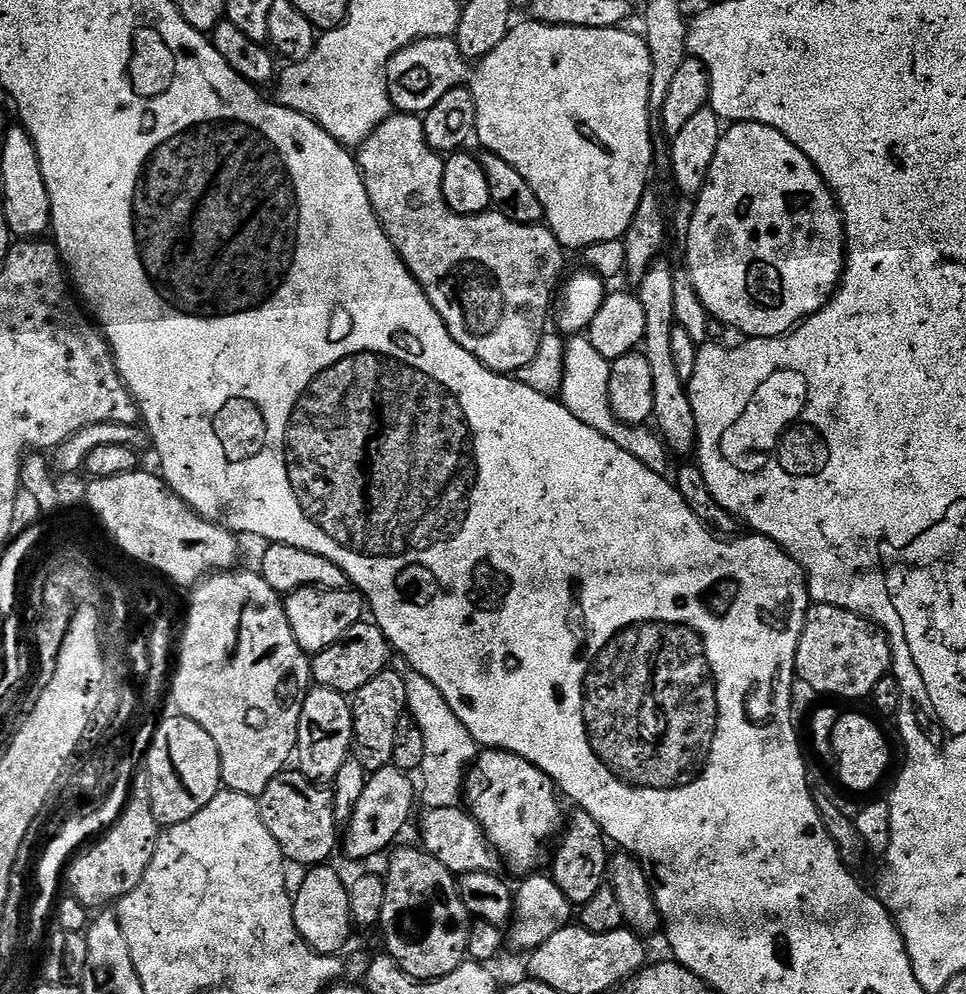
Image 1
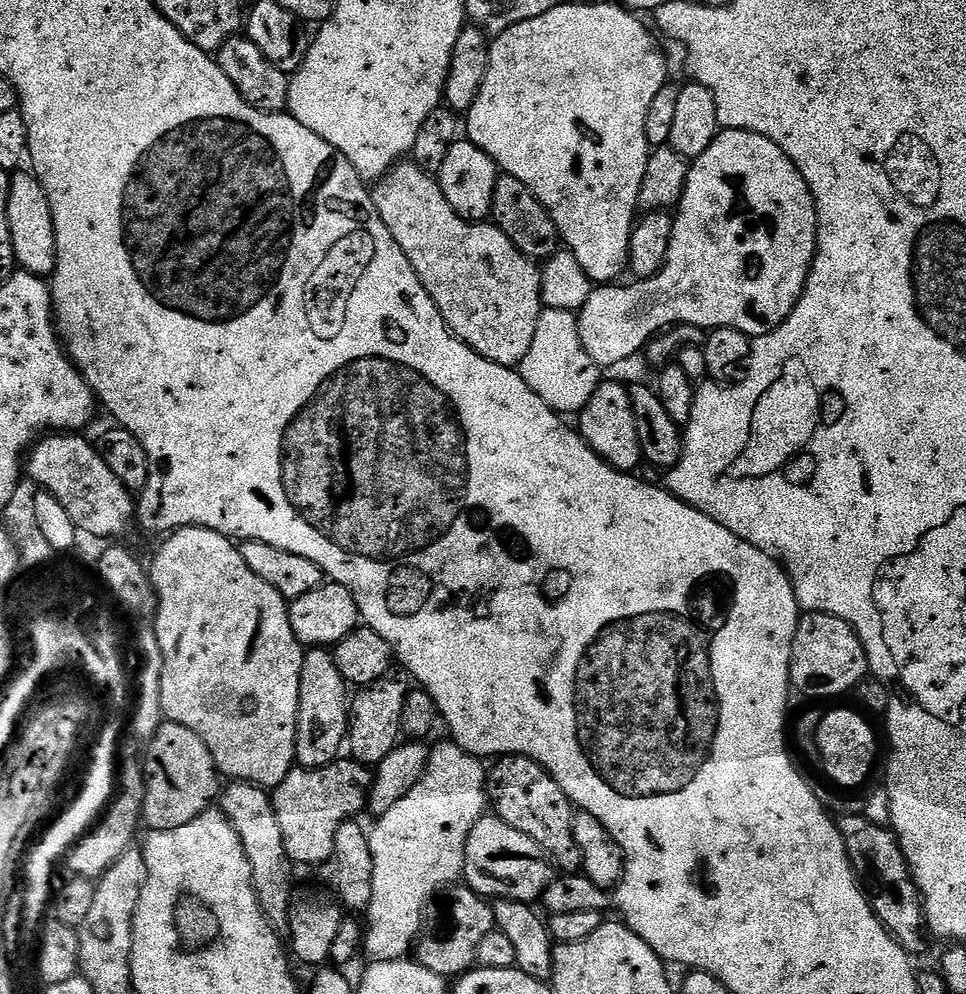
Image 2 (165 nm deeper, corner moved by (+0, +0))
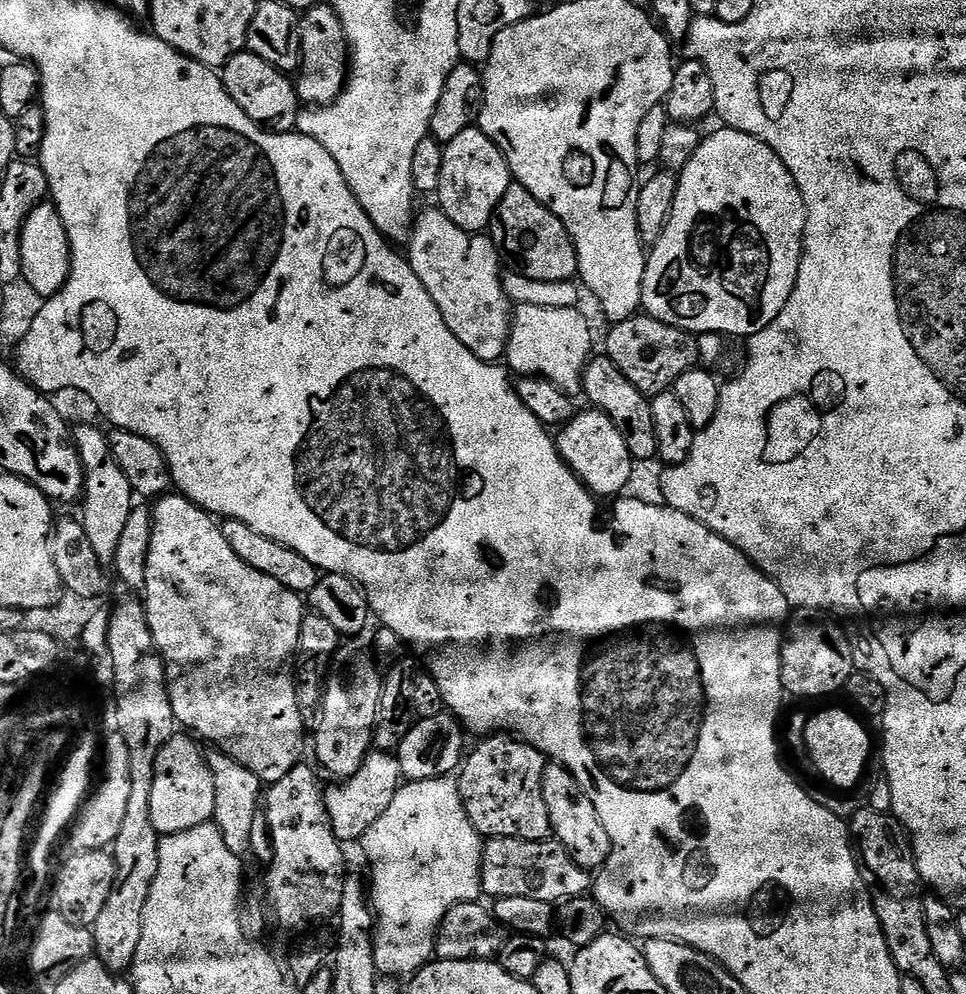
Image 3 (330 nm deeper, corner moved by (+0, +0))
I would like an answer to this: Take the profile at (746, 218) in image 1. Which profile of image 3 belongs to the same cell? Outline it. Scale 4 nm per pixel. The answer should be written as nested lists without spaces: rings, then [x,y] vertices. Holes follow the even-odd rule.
[[[723,126],[717,127],[717,132],[712,132],[701,139],[698,150],[694,150],[694,158],[690,158],[690,162],[686,162],[686,166],[678,174],[678,194],[674,194],[674,206],[670,210],[670,218],[666,222],[666,230],[662,230],[662,238],[658,238],[658,242],[651,245],[650,251],[647,253],[644,261],[644,281],[642,282],[642,298],[640,303],[643,311],[647,315],[658,318],[662,322],[666,322],[670,326],[678,326],[682,330],[693,334],[719,334],[725,338],[731,336],[741,336],[747,338],[758,334],[762,330],[766,330],[766,326],[770,326],[770,322],[774,322],[774,318],[778,318],[778,314],[782,314],[782,306],[786,306],[786,302],[790,302],[790,294],[794,294],[794,282],[798,282],[798,266],[800,259],[804,253],[804,231],[806,230],[806,206],[802,202],[802,194],[798,190],[798,186],[794,182],[794,178],[790,174],[790,170],[786,170],[786,166],[782,162],[782,158],[778,158],[778,154],[774,154],[774,150],[770,150],[770,146],[766,146],[766,142],[762,142],[758,138],[754,138],[750,134],[742,134],[733,128]]]

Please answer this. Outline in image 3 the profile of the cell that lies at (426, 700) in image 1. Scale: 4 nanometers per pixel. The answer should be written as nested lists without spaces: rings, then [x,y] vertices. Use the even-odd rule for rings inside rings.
[[[447,774],[433,780],[414,780],[405,783],[394,794],[394,802],[386,814],[366,830],[362,841],[364,852],[372,863],[370,908],[374,913],[374,962],[376,971],[384,978],[411,978],[419,968],[433,959],[436,950],[436,931],[446,918],[446,910],[456,904],[471,904],[482,896],[480,867],[484,844],[482,837],[466,814],[460,785]]]

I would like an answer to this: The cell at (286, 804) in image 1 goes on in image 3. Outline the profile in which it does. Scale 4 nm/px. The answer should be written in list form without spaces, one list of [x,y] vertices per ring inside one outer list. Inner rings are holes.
[[[369,751],[368,756],[362,762],[362,766],[358,766],[358,770],[348,780],[333,783],[333,788],[329,787],[324,794],[324,805],[328,811],[330,818],[330,826],[334,830],[334,834],[342,842],[348,840],[363,841],[366,830],[370,830],[370,826],[374,826],[374,822],[378,822],[378,818],[382,818],[382,814],[386,814],[386,809],[390,806],[390,802],[394,802],[394,794],[398,794],[398,790],[405,783],[402,774],[402,766],[398,766],[398,758],[391,752]]]

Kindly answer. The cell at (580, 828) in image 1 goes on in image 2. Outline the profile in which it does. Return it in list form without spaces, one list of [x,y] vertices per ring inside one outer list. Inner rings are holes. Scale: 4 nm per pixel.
[[[505,756],[490,772],[490,800],[495,815],[502,822],[522,830],[526,838],[534,838],[557,869],[579,873],[584,867],[582,850],[574,842],[577,809],[558,782],[536,760],[529,756]],[[496,804],[496,808],[495,808]]]

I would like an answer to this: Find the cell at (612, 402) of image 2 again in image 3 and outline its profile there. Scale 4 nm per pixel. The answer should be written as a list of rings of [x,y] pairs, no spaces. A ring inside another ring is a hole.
[[[591,406],[585,409],[585,412],[577,411],[572,419],[555,433],[556,449],[566,462],[566,466],[570,466],[573,474],[588,487],[593,496],[619,497],[625,491],[623,488],[632,480],[632,455],[626,441],[622,439],[618,426],[610,422],[608,415]]]

